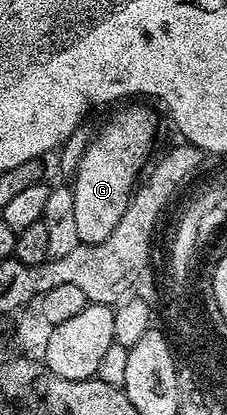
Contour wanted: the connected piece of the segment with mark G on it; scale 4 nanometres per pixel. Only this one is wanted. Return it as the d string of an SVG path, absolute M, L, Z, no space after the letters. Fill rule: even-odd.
M127 104L87 143L79 169L73 175L73 205L77 219L77 236L82 245L97 244L117 228L117 220L125 216L125 208L144 173L143 165L155 146L155 129L159 122L147 106Z

